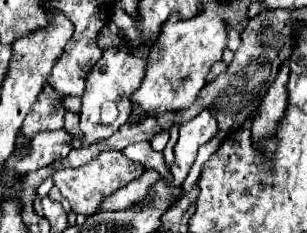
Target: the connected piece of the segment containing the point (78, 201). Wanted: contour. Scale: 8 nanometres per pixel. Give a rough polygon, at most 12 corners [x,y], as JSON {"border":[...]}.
{"border":[[99,153],[57,171],[55,185],[89,217],[119,187],[143,175],[121,153]]}

